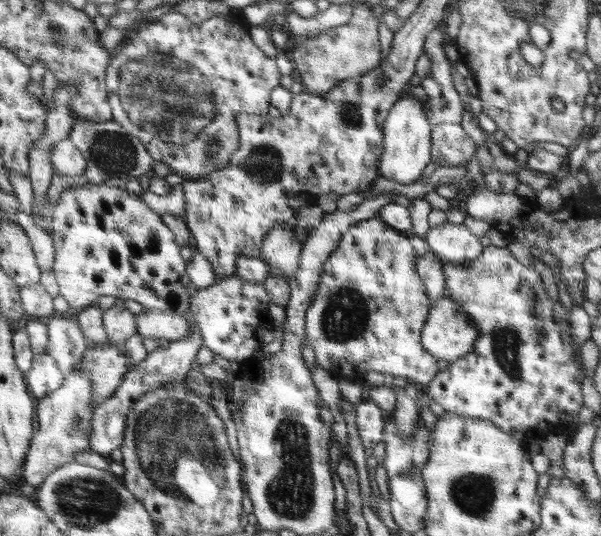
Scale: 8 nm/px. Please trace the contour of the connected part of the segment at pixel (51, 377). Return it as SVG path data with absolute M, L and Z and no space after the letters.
M44 352L41 355L33 355L31 368L25 377L30 392L41 399L60 388L65 382L66 374L58 369L57 362L52 356Z

